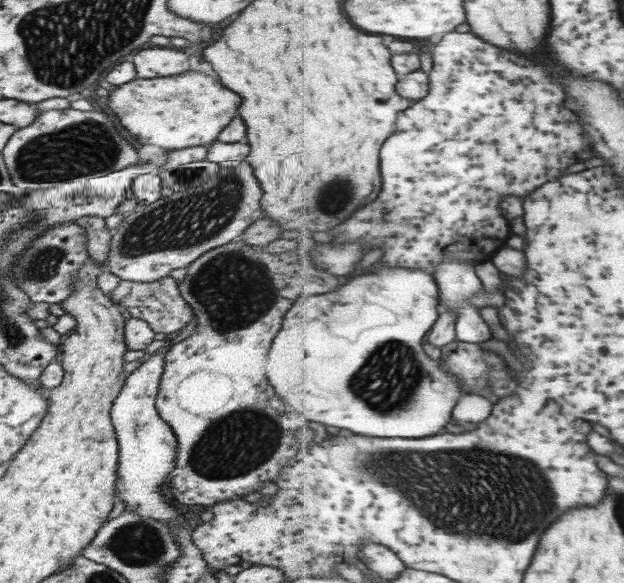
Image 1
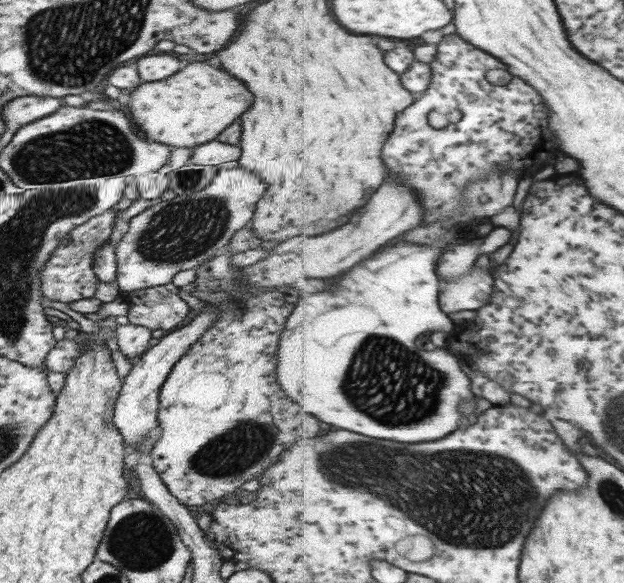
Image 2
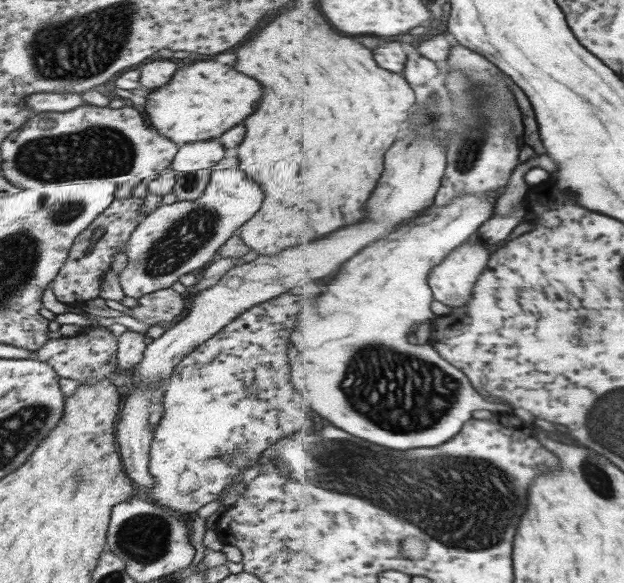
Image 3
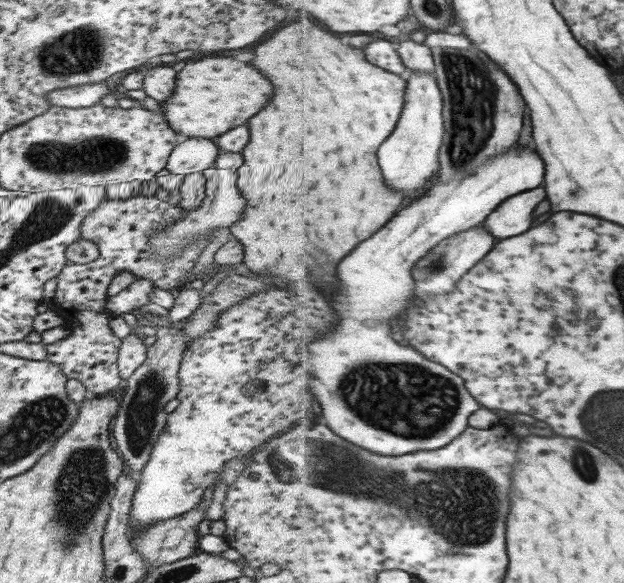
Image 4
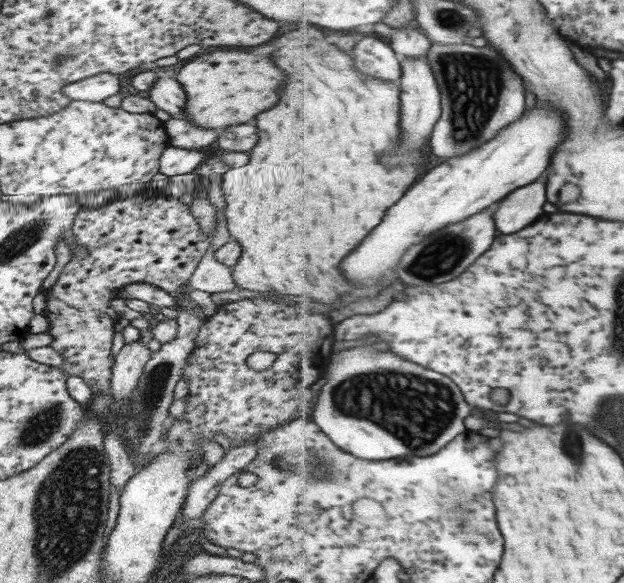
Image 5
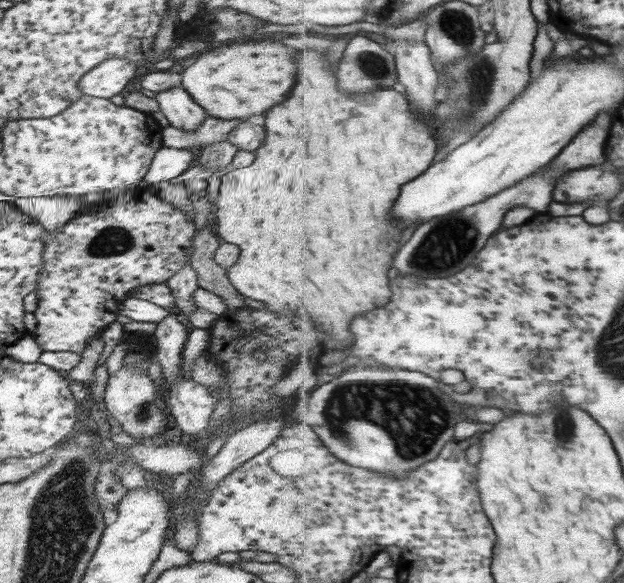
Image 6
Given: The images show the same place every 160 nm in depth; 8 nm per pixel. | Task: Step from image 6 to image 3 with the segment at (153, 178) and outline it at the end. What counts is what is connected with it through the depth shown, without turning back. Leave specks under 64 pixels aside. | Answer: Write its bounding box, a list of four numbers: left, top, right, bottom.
[169,140,225,173]

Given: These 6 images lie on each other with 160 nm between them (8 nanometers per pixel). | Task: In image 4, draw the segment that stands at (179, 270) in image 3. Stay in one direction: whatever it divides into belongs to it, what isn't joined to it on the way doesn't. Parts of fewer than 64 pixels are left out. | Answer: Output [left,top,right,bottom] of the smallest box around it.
[104,166,245,316]

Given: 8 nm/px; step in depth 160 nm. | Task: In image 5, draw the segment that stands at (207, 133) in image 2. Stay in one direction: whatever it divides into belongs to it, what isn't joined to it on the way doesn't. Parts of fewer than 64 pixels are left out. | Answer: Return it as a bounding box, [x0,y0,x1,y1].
[177,50,283,128]

